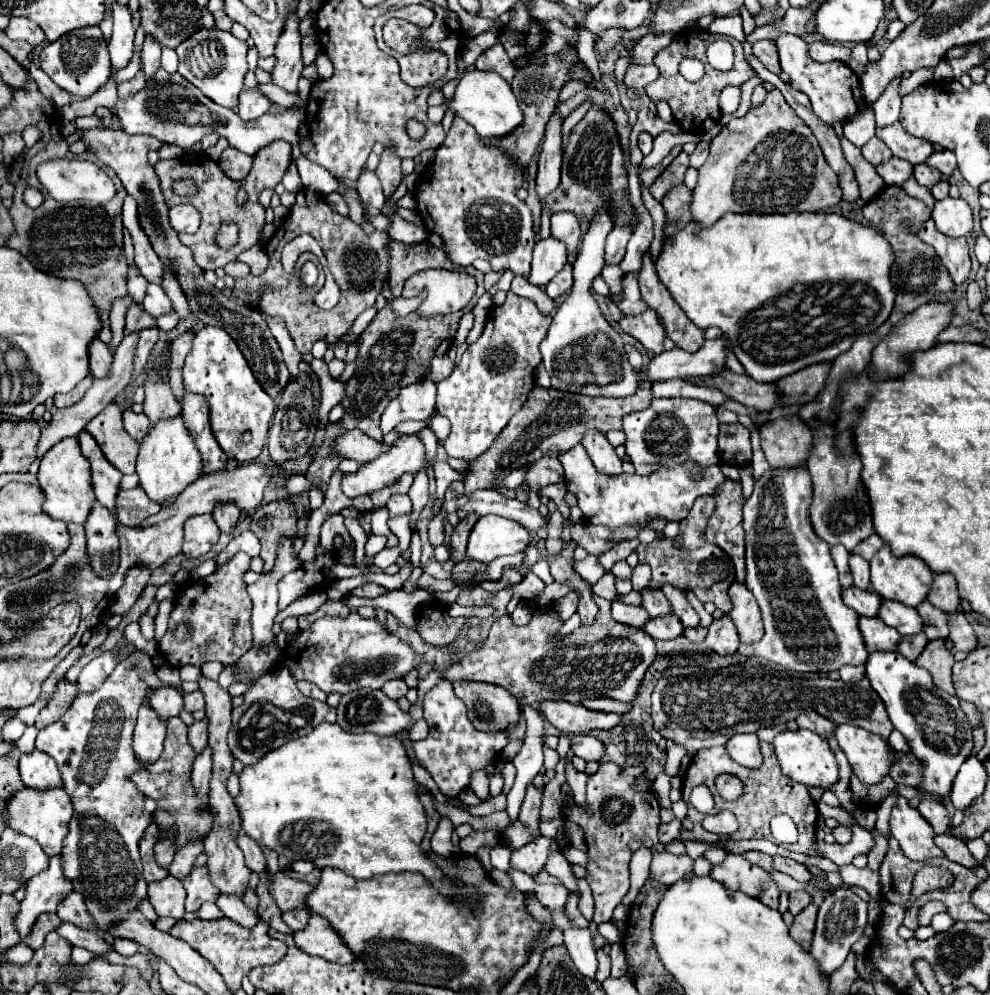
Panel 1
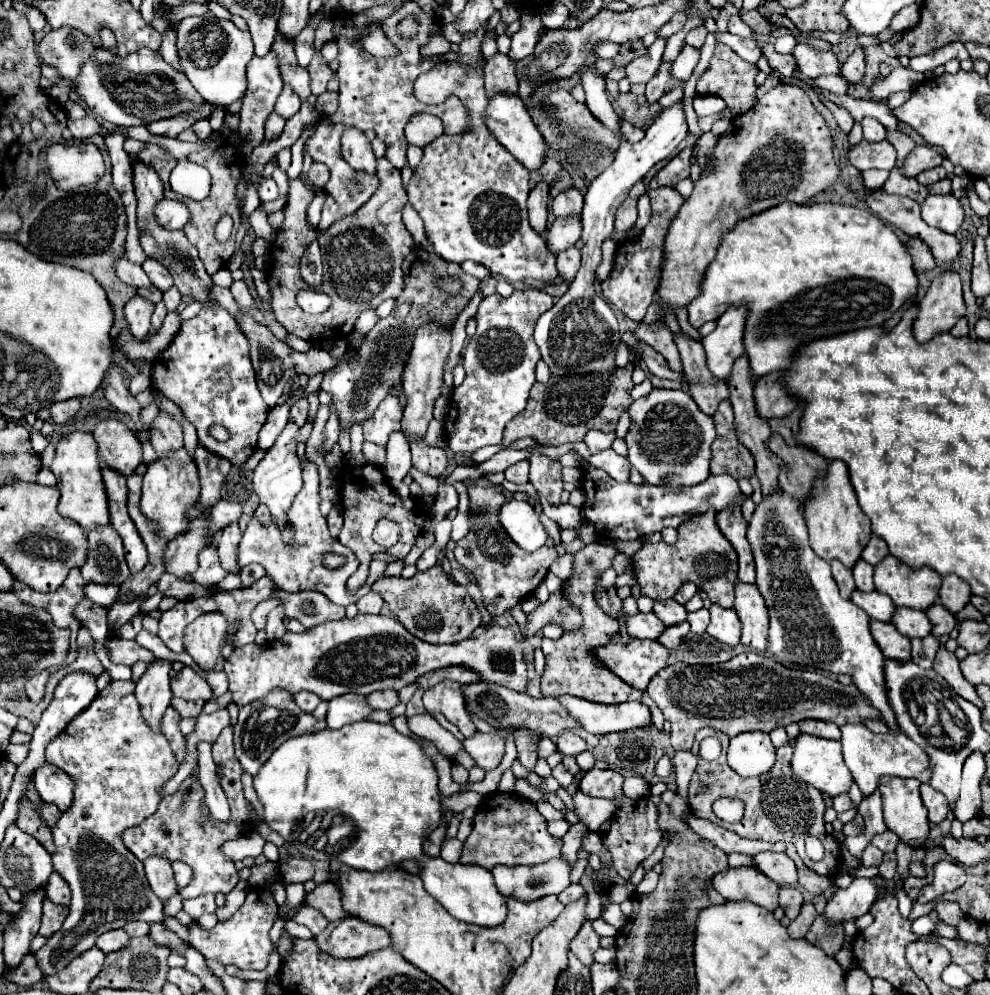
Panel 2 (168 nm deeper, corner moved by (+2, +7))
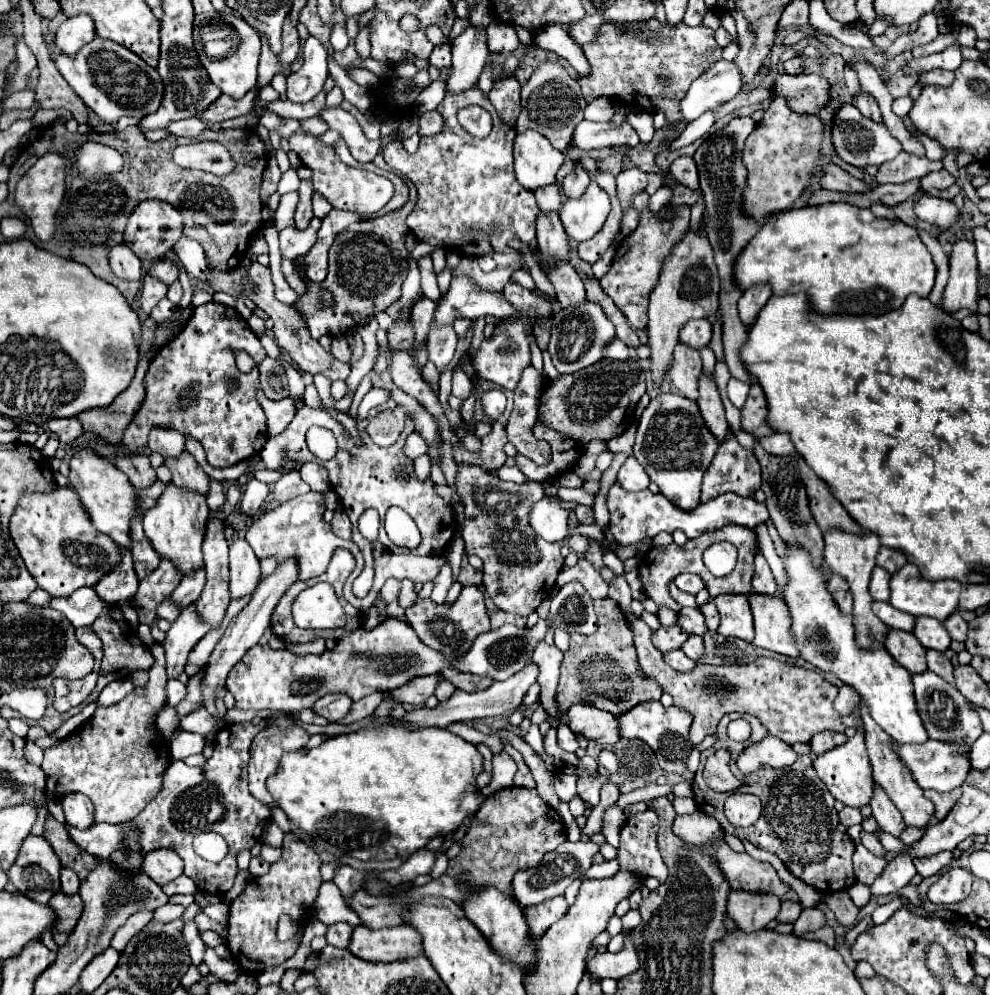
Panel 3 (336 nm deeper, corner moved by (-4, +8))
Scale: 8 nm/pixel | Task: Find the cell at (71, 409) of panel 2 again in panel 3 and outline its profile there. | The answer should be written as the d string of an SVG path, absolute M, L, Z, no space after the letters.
M50 419L46 423L46 429L58 437L62 445L70 445L76 437L82 435L82 427L78 427L78 419Z

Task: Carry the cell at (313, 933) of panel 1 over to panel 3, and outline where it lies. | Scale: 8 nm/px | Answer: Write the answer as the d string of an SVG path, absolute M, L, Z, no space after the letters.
M360 925L352 933L350 951L354 957L372 963L394 963L424 953L422 937L410 925L384 929L370 929Z

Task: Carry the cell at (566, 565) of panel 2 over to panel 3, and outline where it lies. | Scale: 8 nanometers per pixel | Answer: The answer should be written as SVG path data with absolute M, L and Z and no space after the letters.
M580 559L578 565L574 567L564 567L558 575L558 587L566 585L568 581L580 581L586 591L590 593L592 599L606 599L608 597L608 585L604 583L604 579L600 577L600 573L586 561L586 559Z

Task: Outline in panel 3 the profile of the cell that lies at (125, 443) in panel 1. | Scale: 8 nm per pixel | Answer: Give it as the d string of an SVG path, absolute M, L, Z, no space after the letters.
M124 455L116 459L116 467L128 475L136 489L148 489L156 483L156 471L150 467L148 455Z

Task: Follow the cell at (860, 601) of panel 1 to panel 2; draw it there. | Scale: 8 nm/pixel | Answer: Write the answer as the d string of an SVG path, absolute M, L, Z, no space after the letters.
M858 588L852 592L850 600L860 606L872 620L880 620L880 622L890 622L892 612L894 612L894 604L890 600L890 596L884 596L880 592L860 592Z

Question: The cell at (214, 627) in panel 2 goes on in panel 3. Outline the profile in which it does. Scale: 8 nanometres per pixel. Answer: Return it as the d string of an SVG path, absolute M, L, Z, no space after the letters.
M210 517L206 529L204 551L204 569L206 569L206 585L196 601L198 613L206 623L216 629L222 623L226 607L230 603L228 591L228 543L224 537L224 523L220 519Z

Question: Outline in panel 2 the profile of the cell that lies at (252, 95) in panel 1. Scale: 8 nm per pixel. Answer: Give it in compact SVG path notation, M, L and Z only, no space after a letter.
M268 52L268 56L264 58L254 56L248 64L246 78L248 78L248 90L242 98L240 134L258 136L264 132L264 122L272 114L276 98L284 86L276 54Z

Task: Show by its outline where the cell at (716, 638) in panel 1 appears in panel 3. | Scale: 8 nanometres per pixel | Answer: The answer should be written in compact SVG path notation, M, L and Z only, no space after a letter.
M718 595L714 603L720 611L720 627L718 633L724 637L740 637L746 641L754 639L754 623L748 595Z

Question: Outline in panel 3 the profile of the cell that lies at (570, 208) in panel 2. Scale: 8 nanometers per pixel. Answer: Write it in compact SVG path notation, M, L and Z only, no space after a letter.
M576 161L572 173L568 173L566 179L564 179L564 183L562 183L562 193L564 193L568 199L574 199L574 197L582 195L582 191L586 191L588 183L590 183L588 171L582 167L580 161Z

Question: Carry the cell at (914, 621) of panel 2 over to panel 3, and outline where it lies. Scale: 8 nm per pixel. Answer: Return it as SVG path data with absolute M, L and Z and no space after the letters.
M916 619L914 635L926 649L934 649L938 653L948 651L950 643L952 643L946 627L942 623L938 623L936 619Z

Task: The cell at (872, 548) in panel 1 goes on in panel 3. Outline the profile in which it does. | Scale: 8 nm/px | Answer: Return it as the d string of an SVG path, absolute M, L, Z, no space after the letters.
M880 547L878 551L878 557L876 557L876 565L890 571L890 573L896 573L898 569L902 569L906 565L906 557L896 551L896 549L888 549L888 547Z

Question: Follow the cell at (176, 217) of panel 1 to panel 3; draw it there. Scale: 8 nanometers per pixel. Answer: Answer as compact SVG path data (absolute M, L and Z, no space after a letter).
M148 199L136 205L132 215L128 217L126 231L124 231L124 245L128 245L142 261L158 261L164 253L172 249L172 245L182 235L182 215L170 203Z

